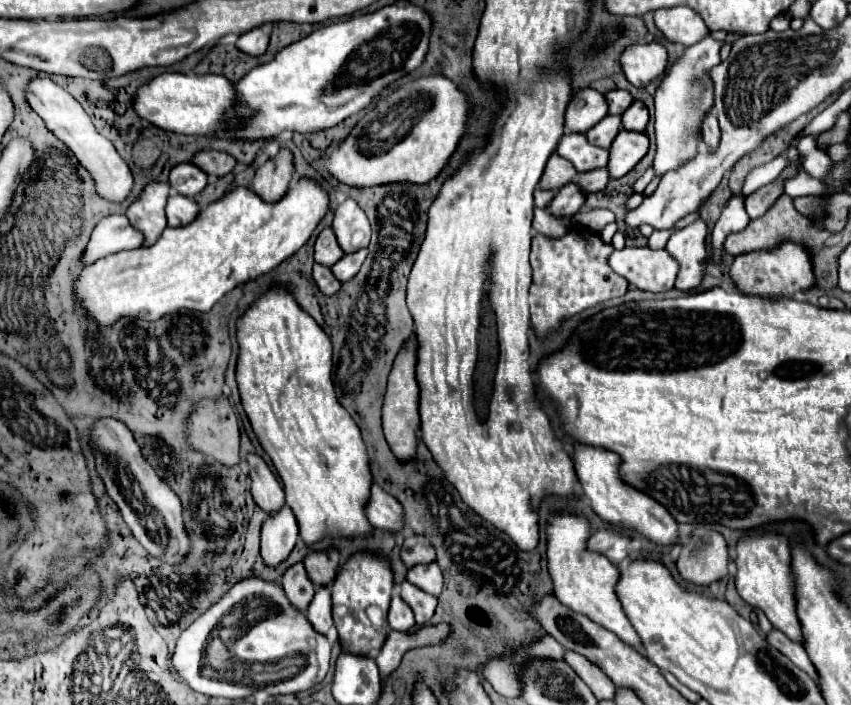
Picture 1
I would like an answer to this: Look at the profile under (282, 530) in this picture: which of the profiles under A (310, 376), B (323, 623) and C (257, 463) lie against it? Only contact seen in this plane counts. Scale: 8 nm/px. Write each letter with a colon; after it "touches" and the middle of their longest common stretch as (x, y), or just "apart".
A: touches (295, 518)
B: apart
C: touches (276, 510)

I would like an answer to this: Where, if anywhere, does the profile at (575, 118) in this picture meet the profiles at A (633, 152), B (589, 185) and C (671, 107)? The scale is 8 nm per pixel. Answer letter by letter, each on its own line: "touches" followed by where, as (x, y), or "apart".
A: apart
B: apart
C: apart

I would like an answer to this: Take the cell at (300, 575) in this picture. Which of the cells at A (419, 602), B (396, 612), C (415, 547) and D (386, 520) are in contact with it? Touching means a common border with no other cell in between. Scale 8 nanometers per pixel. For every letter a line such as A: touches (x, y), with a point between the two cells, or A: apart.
A: apart
B: apart
C: apart
D: apart

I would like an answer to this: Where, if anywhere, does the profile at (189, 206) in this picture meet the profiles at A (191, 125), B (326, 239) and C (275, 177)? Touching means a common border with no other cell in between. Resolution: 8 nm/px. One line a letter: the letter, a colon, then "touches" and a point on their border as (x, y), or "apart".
A: apart
B: apart
C: apart

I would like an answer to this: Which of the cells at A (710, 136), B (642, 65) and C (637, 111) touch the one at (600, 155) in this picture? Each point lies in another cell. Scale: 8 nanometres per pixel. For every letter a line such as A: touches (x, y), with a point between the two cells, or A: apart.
A: apart
B: apart
C: apart

